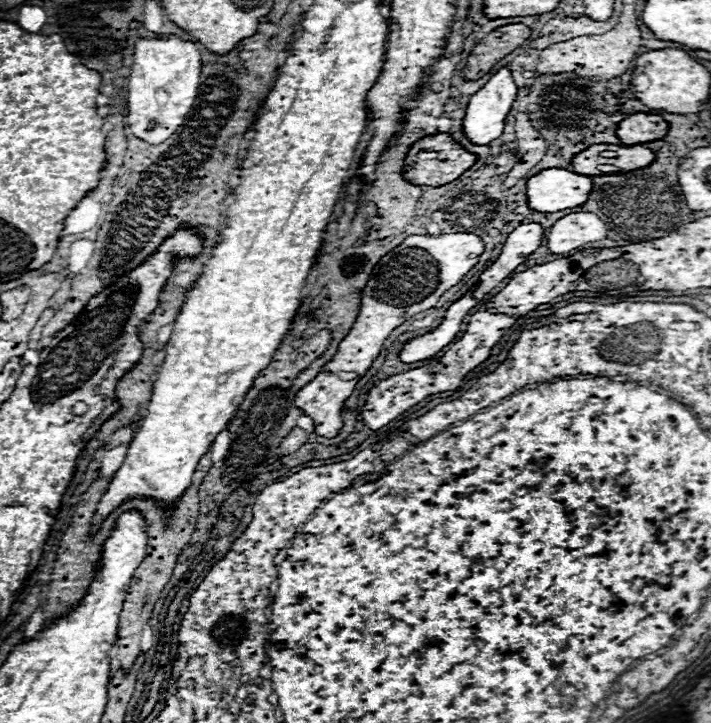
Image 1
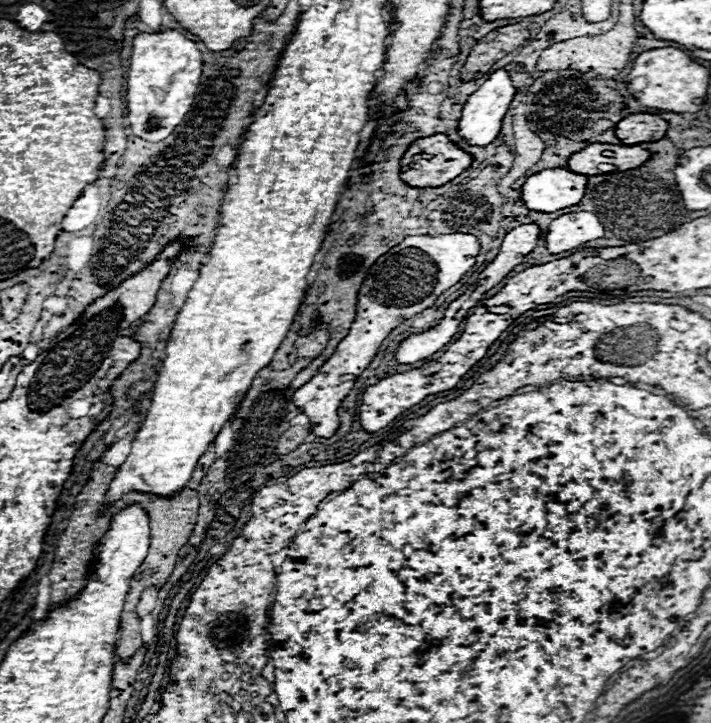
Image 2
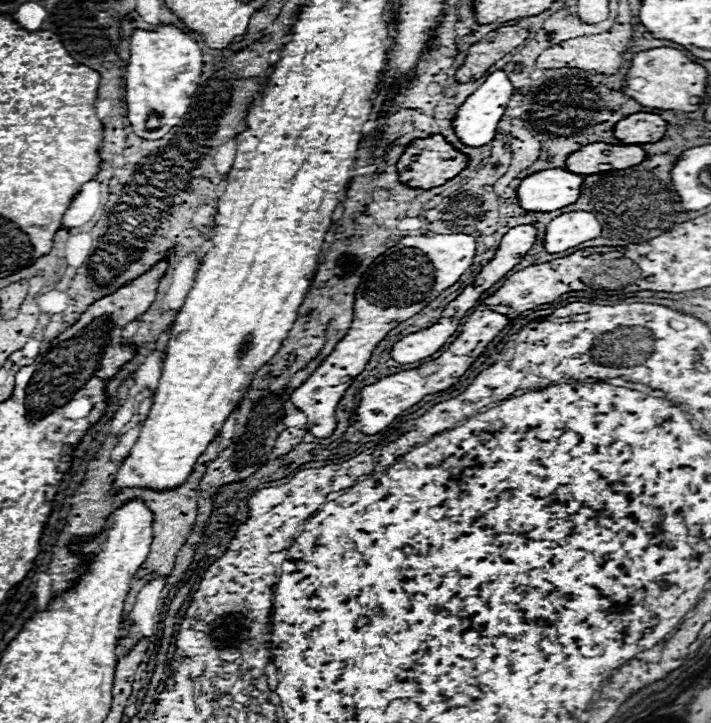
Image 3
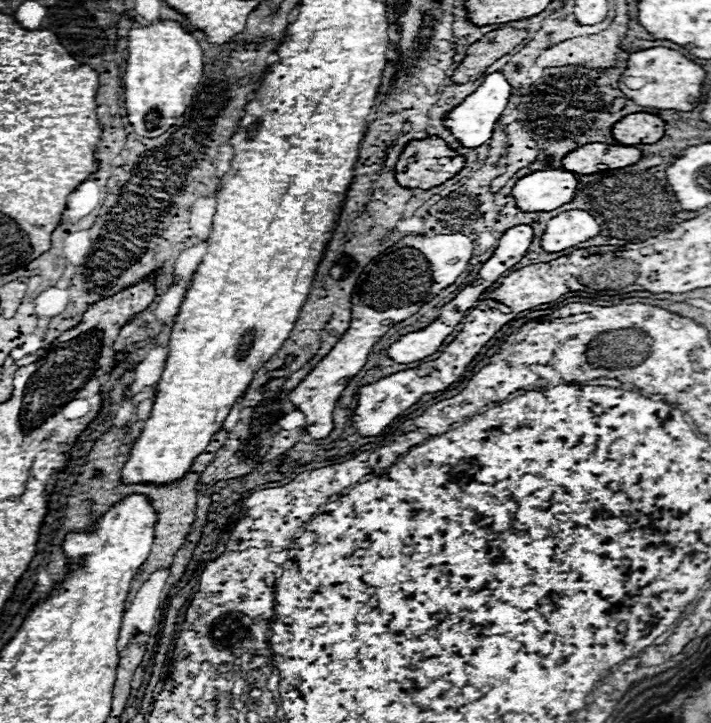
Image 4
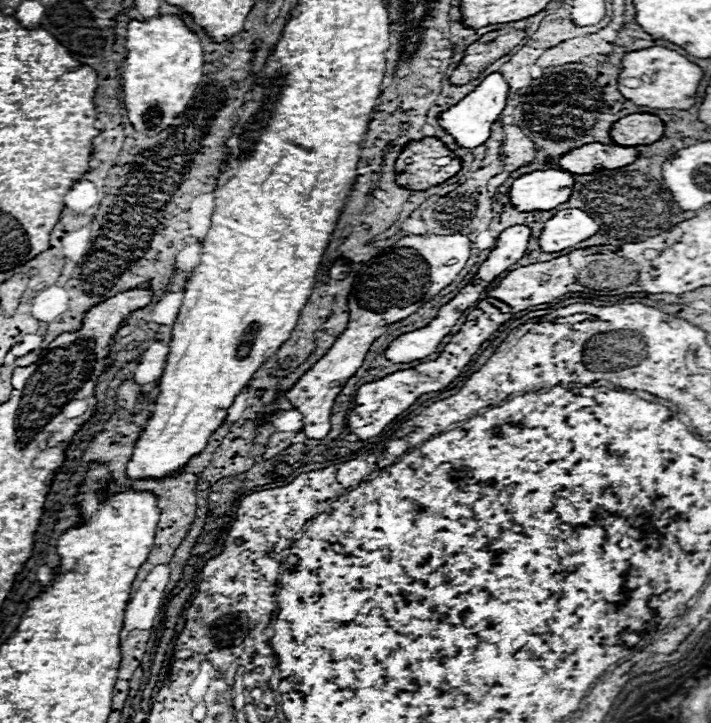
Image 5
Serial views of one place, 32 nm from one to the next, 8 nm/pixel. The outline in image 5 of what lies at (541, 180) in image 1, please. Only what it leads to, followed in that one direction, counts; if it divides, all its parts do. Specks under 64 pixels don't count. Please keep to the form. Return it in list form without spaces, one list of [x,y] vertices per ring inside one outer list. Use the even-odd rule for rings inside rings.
[[[534,170],[514,180],[508,196],[516,210],[552,210],[570,198],[574,178],[566,170]]]

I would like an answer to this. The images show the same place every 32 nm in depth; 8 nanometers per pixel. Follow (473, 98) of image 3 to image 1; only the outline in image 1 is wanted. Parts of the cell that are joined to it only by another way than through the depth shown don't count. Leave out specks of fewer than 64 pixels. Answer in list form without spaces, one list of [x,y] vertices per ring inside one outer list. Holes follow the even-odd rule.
[[[508,68],[498,70],[476,94],[470,96],[468,106],[466,106],[466,114],[462,118],[462,132],[464,136],[472,142],[472,144],[490,144],[494,138],[498,138],[504,130],[504,120],[512,108],[512,102],[516,100],[518,88],[510,76]]]

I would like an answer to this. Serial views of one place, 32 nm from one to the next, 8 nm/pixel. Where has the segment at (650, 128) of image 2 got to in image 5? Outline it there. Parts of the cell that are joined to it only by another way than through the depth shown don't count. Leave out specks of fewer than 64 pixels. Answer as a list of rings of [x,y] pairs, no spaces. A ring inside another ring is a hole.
[[[630,114],[614,122],[610,130],[612,142],[620,146],[640,146],[654,144],[664,134],[664,122],[652,114]]]

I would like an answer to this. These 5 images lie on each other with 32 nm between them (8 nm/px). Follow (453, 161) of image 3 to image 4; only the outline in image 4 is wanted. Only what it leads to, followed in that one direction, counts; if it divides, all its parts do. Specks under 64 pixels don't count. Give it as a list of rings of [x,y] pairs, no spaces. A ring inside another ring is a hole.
[[[438,136],[412,140],[396,162],[396,180],[404,188],[428,190],[440,186],[464,168],[464,158],[446,146]]]

